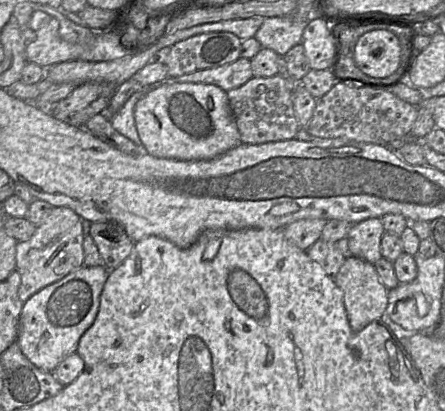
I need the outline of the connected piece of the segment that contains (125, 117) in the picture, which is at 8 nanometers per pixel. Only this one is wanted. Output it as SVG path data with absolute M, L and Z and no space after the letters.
M168 77L166 80L153 83L149 86L143 87L141 90L135 92L127 102L121 107L121 109L110 117L110 123L112 127L121 135L130 139L138 147L143 147L142 141L139 138L135 120L134 109L137 102L146 96L152 90L160 87L163 84L170 83L172 78Z

